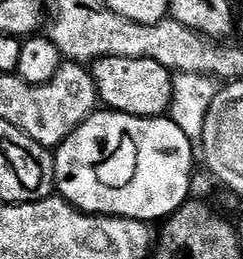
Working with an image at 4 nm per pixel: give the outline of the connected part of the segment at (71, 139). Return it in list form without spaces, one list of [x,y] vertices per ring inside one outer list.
[[[101,108],[94,112],[86,122],[79,124],[79,128],[75,128],[75,132],[71,132],[71,136],[67,136],[67,140],[63,140],[60,146],[56,147],[54,160],[56,193],[85,214],[103,214],[110,218],[133,218],[136,222],[146,224],[154,224],[153,222],[157,221],[160,223],[170,218],[180,206],[190,201],[189,185],[193,182],[193,154],[195,158],[195,142],[184,134],[182,128],[179,128],[171,117],[140,118],[135,115],[121,114],[117,110]]]

